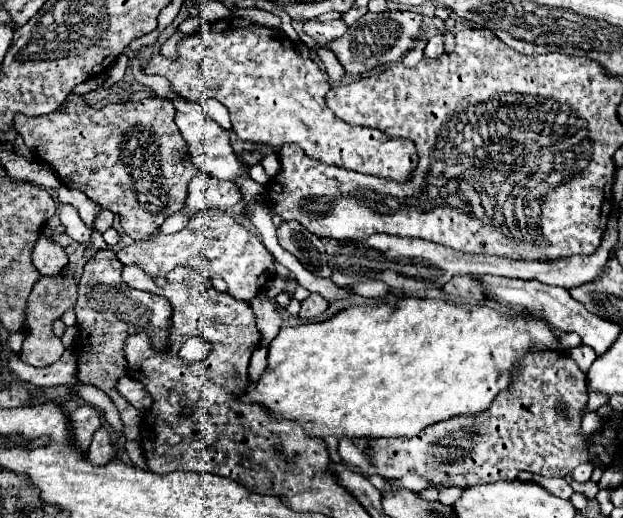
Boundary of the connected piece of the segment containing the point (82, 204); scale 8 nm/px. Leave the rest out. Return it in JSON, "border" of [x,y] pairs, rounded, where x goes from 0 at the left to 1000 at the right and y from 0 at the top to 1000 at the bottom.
{"border":[[[98,359],[91,367],[91,386],[117,394],[140,436],[149,436],[149,425],[156,421],[159,405],[162,405],[162,398],[152,394],[149,386],[143,386],[130,367],[117,367],[117,363],[108,363],[108,359]]]}

